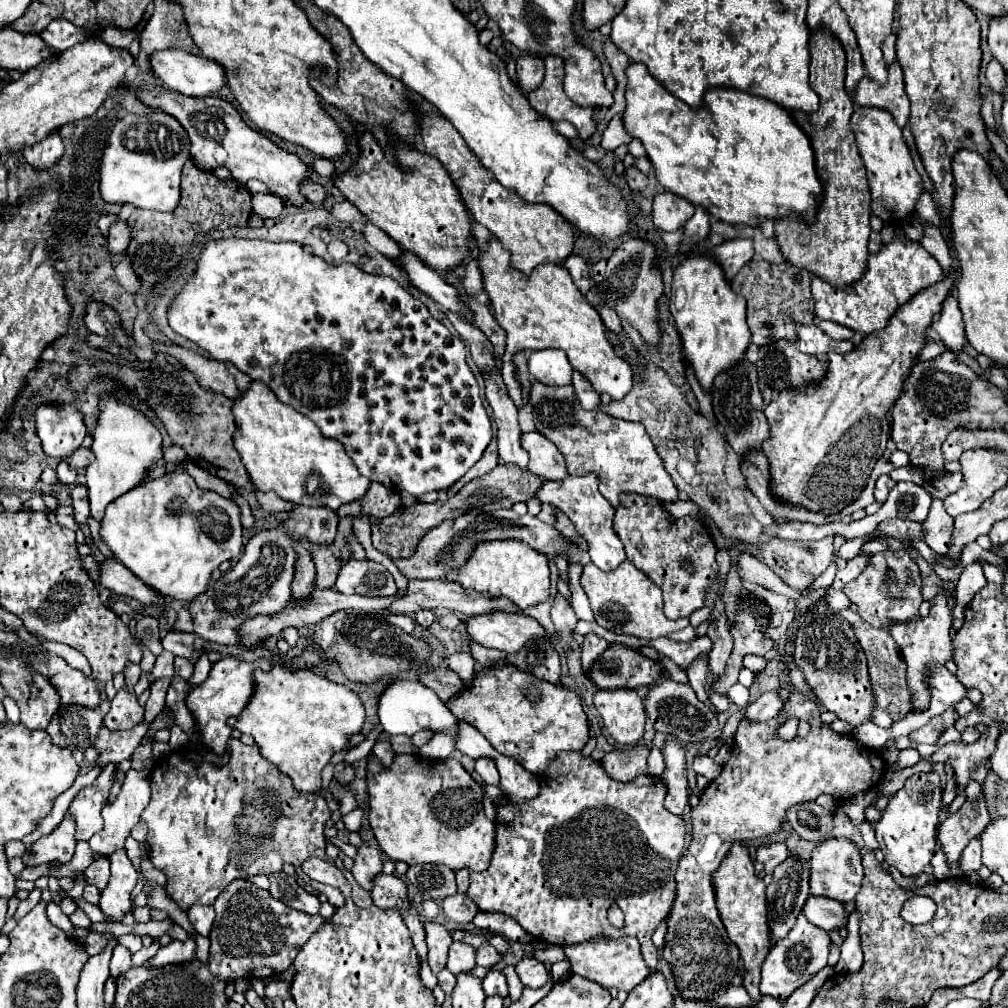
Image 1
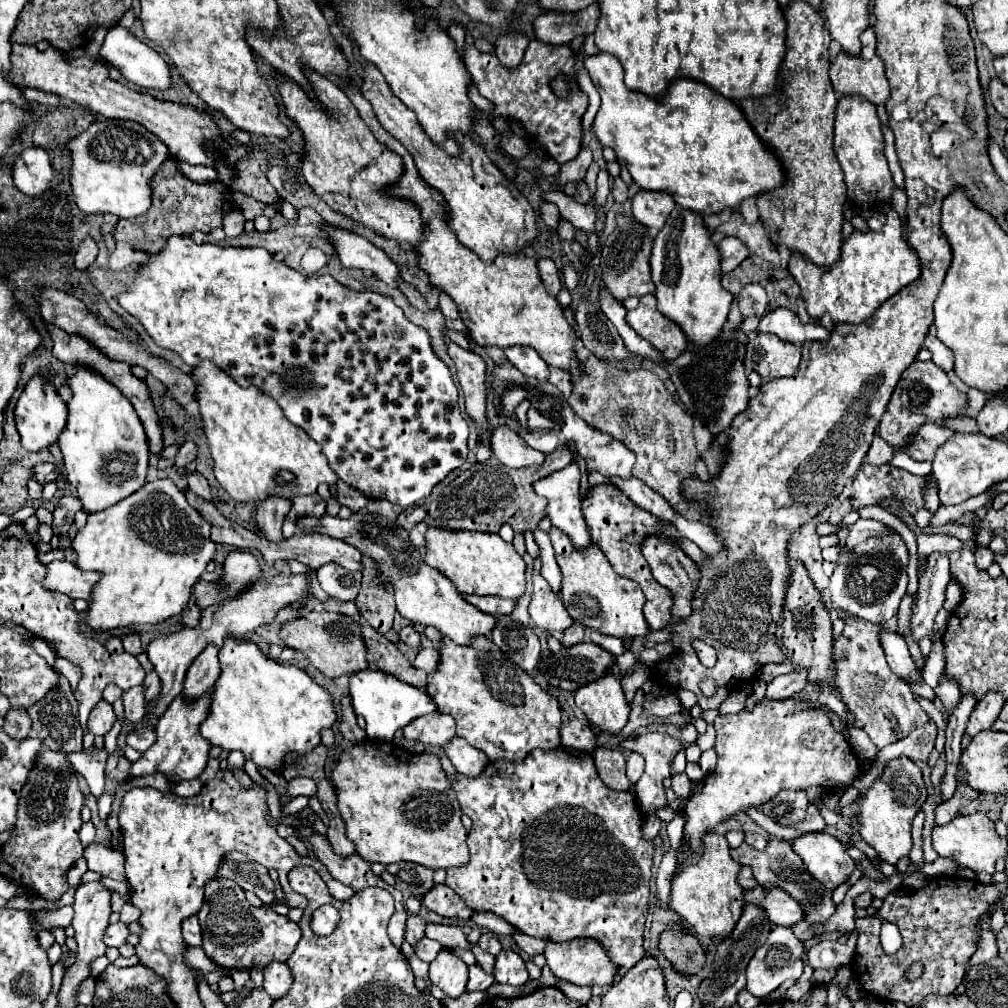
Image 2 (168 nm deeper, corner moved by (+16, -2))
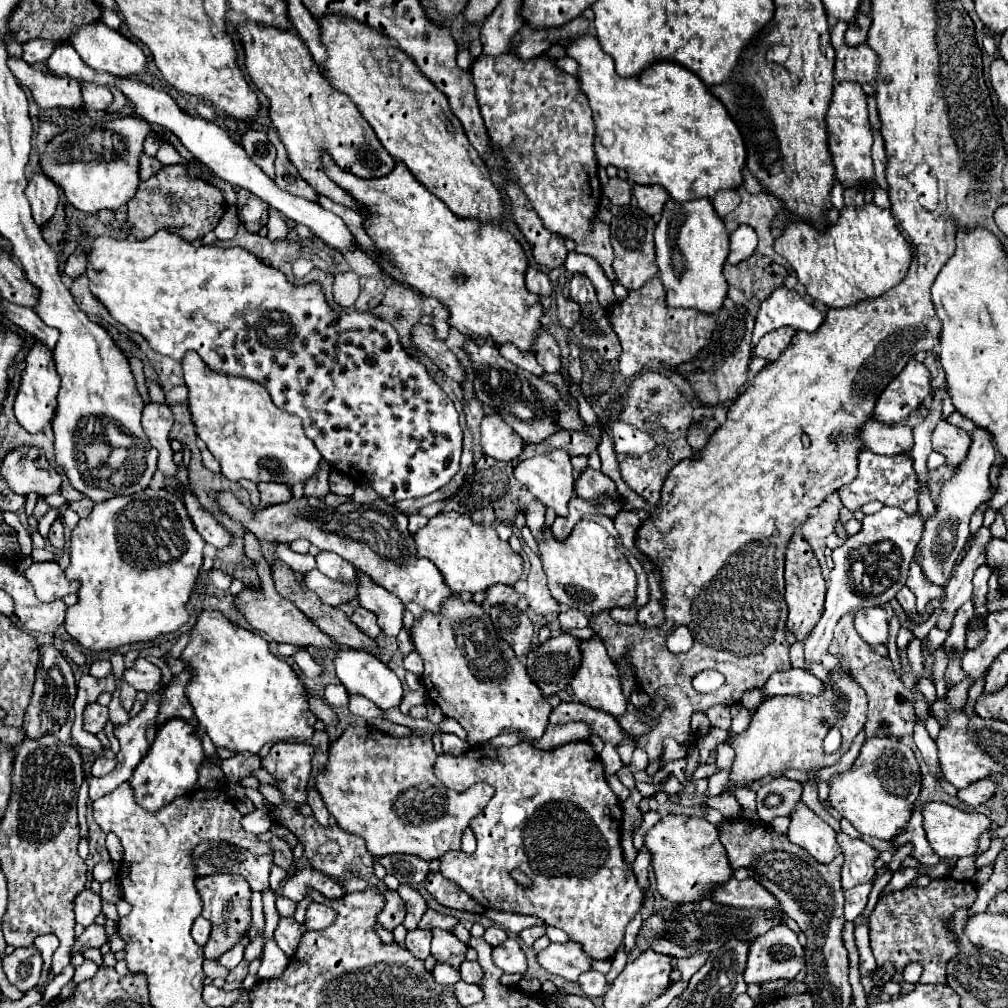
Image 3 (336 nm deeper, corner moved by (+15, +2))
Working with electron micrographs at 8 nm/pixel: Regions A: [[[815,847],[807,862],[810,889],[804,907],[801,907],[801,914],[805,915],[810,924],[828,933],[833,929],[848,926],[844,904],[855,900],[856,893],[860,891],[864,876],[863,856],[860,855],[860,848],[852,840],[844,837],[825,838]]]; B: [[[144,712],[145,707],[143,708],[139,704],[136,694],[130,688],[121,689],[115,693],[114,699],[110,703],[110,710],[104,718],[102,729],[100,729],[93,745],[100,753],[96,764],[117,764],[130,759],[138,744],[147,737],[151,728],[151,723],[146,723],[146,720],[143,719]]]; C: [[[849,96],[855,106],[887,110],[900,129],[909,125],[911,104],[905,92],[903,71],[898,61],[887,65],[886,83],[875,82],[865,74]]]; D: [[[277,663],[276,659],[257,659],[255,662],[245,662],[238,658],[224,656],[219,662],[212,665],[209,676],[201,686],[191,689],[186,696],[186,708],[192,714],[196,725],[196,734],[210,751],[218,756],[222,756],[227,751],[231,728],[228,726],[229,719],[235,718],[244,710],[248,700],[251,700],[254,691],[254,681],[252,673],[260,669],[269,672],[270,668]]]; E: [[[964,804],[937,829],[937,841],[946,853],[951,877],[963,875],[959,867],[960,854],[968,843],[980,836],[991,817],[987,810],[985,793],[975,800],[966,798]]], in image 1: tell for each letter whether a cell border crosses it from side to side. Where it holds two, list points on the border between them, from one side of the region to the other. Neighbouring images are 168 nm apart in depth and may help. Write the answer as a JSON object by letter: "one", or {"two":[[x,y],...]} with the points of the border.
{"A":{"two":[[809,895],[818,894],[831,897],[843,904]]},"B":{"two":[[143,719],[130,729],[109,730],[103,725]]},"C":"one","D":"one","E":"one"}

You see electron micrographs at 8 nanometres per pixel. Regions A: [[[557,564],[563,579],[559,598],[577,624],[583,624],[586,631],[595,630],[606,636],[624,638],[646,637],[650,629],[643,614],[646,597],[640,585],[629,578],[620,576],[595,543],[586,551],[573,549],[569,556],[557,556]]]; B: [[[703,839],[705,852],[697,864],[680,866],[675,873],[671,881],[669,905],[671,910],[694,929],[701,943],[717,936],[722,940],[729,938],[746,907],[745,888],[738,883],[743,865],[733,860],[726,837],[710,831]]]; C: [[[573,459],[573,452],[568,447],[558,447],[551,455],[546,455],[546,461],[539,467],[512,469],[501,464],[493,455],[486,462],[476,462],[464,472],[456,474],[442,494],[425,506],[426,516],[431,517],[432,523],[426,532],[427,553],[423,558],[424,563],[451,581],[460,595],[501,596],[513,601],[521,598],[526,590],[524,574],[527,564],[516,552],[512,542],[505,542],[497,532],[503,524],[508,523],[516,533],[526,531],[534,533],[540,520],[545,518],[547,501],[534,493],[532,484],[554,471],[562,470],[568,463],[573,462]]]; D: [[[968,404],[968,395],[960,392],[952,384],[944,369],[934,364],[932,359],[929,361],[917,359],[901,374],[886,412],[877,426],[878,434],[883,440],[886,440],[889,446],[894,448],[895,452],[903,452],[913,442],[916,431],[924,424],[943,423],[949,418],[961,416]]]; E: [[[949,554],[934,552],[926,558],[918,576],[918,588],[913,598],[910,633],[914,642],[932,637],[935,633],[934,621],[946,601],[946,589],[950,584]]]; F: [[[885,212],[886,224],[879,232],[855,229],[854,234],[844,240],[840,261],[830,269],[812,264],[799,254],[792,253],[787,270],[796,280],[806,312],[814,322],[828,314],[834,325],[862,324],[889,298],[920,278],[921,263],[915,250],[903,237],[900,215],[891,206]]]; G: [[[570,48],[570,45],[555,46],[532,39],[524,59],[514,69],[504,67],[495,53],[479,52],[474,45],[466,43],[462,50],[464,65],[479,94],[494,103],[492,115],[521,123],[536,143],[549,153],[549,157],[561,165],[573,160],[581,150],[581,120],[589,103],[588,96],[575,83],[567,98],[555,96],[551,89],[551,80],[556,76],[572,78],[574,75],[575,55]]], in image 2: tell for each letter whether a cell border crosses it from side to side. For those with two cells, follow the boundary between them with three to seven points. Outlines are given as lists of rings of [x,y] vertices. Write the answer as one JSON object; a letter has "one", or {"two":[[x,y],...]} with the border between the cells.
{"A":"one","B":"one","C":{"two":[[430,526],[463,529],[496,533]]},"D":"one","E":"one","F":"one","G":"one"}

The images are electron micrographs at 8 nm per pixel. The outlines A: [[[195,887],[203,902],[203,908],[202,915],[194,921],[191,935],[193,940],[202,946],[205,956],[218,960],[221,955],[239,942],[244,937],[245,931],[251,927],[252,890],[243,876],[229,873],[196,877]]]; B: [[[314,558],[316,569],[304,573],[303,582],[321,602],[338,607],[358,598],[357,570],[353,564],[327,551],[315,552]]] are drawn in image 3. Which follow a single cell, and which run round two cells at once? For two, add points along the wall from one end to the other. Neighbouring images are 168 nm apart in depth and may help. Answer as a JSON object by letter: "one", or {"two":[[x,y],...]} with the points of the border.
{"A":{"two":[[201,915],[211,924],[209,936],[202,947]]},"B":{"two":[[316,569],[318,568],[331,579],[343,583],[349,583],[355,576]]}}

